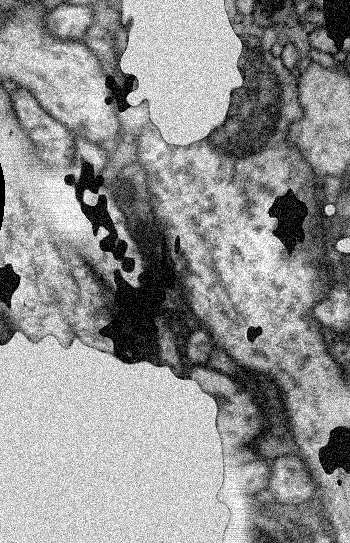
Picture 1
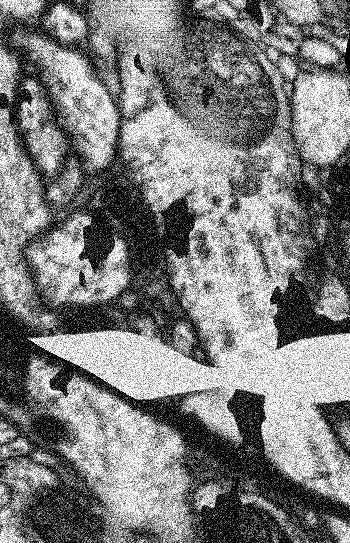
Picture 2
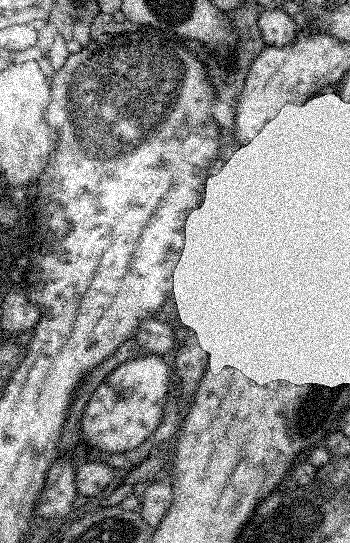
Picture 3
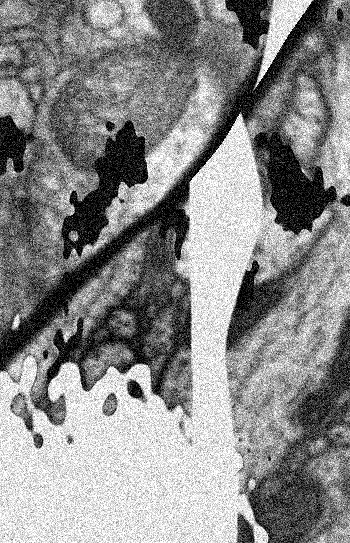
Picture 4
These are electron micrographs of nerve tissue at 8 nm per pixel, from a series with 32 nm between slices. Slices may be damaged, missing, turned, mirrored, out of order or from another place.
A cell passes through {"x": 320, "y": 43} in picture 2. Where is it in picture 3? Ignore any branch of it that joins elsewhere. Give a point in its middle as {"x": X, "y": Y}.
{"x": 24, "y": 36}

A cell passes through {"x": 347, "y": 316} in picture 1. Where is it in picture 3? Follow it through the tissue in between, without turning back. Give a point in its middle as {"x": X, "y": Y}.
{"x": 15, "y": 315}

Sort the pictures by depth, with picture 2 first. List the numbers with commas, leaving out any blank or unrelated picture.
2, 4, 3, 1

